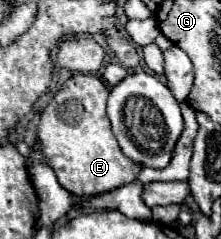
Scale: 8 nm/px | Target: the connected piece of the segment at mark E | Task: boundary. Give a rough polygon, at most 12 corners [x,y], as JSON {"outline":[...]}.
{"outline":[[73,75],[37,127],[61,187],[101,195],[141,173],[109,127],[109,89]]}

